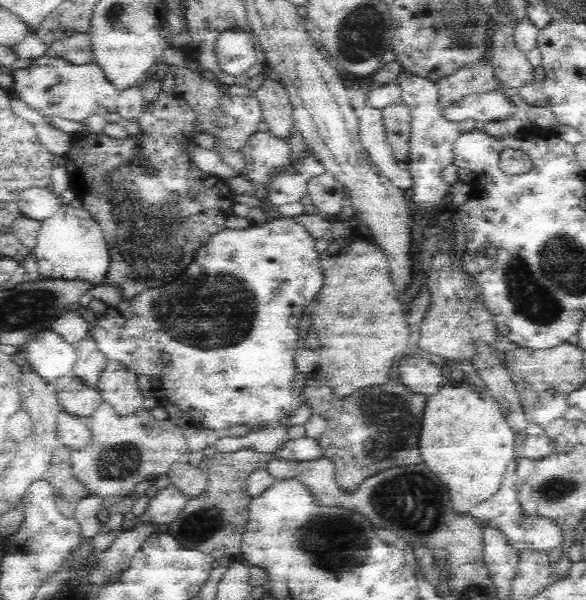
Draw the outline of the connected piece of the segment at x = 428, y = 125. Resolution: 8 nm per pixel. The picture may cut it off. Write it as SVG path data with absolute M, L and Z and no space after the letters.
M402 74L394 81L401 90L401 100L408 105L412 122L410 122L410 150L408 150L408 171L414 177L411 201L418 212L425 218L426 213L435 215L441 206L441 200L447 195L449 186L442 177L443 170L453 164L454 144L462 133L471 132L476 120L451 123L438 110L440 106L440 88L438 84L414 75Z

